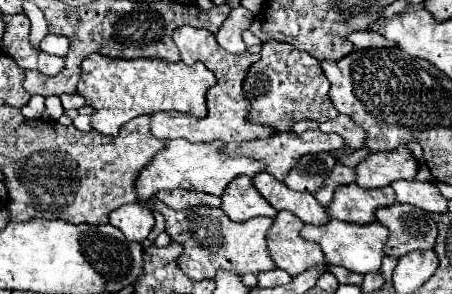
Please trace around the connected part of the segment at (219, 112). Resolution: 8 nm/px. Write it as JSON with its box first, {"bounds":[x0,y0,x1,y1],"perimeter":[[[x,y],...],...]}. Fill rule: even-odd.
{"bounds":[151,25,275,143],"perimeter":[[[189,25],[179,27],[173,33],[173,39],[179,47],[181,59],[187,65],[201,61],[217,77],[217,83],[207,91],[207,117],[205,119],[197,119],[193,115],[183,115],[183,113],[177,113],[177,111],[173,111],[173,113],[169,113],[169,111],[153,113],[151,115],[151,133],[157,139],[189,139],[191,143],[209,143],[209,141],[229,143],[229,141],[265,139],[265,137],[271,137],[275,133],[269,127],[255,125],[255,123],[249,123],[245,119],[247,113],[249,113],[249,99],[245,99],[245,95],[241,91],[241,85],[243,85],[243,79],[247,75],[247,69],[259,59],[259,55],[253,55],[249,51],[243,51],[243,53],[237,53],[237,55],[227,53],[219,47],[213,33],[209,33],[205,29],[193,29]]]}

